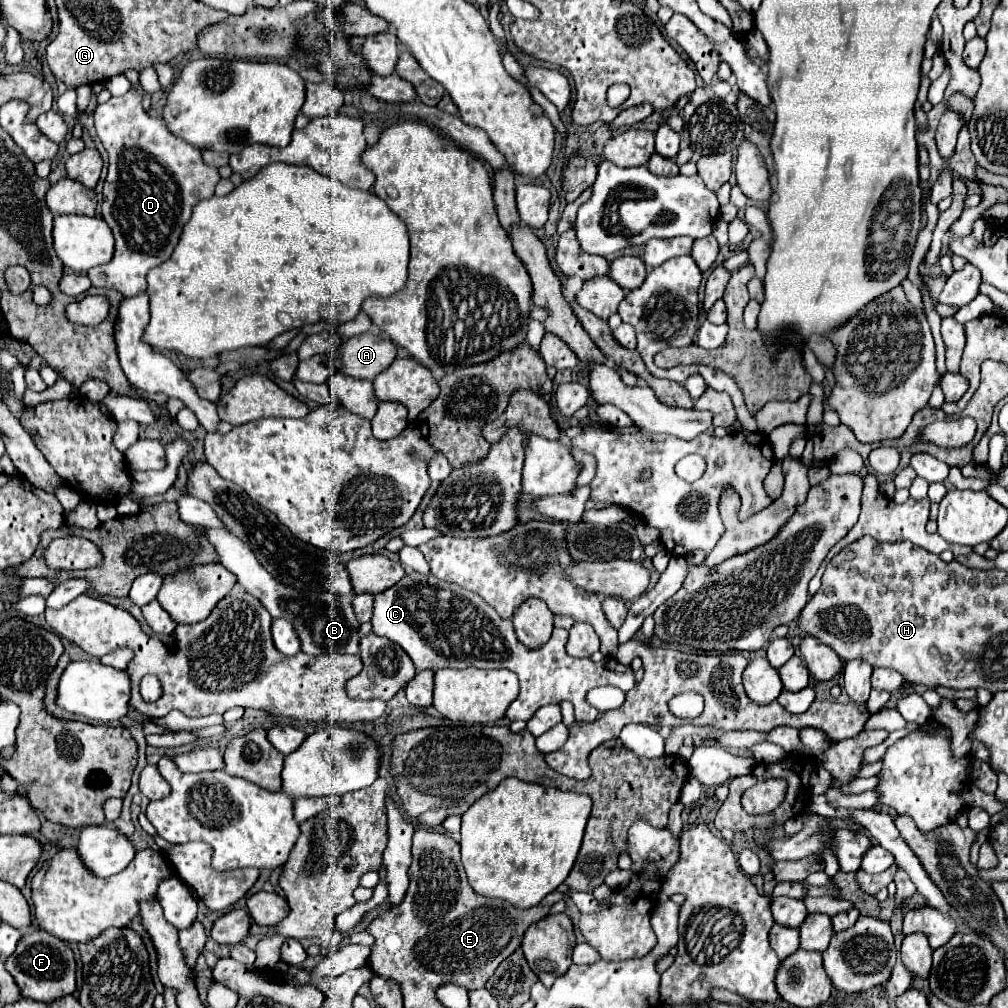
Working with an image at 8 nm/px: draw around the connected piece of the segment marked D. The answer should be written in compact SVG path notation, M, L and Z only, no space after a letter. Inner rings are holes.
M132 87L127 95L123 95L123 97L111 97L107 103L97 105L97 109L93 111L93 119L95 119L97 135L99 135L99 139L101 139L103 147L105 147L107 153L109 153L109 173L107 173L105 187L103 187L103 211L101 211L101 213L103 213L103 219L107 221L107 225L109 225L111 231L113 231L113 237L115 237L115 255L113 255L113 259L111 259L109 263L89 269L87 275L89 275L89 279L91 279L91 283L93 283L95 287L117 289L117 291L121 291L125 297L135 297L135 295L139 295L139 293L143 293L143 291L147 289L147 281L145 281L145 277L147 277L149 269L157 267L159 263L163 263L163 261L167 261L167 259L171 257L173 249L175 249L177 243L179 243L179 237L181 237L181 233L183 233L183 227L185 227L185 223L187 223L189 217L191 217L191 209L193 209L193 205L195 205L199 199L209 199L209 197L213 197L213 193L215 193L215 185L217 185L219 179L221 179L221 175L219 175L219 171L217 171L215 167L203 163L203 159L201 159L201 151L199 151L197 147L185 143L183 139L177 139L177 137L167 129L167 123L165 123L163 117L153 117L153 115L149 115L149 113L141 107L142 96L143 91L141 91L141 89Z

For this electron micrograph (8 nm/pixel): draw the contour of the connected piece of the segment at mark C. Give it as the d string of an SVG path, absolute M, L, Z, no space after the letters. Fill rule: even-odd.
M409 573L387 591L377 593L371 625L375 635L399 643L413 659L417 671L437 671L443 667L463 669L471 663L479 669L505 667L517 673L521 689L517 699L507 707L507 717L511 721L529 721L539 707L565 699L573 703L575 719L579 723L595 721L598 710L585 701L585 693L589 689L599 685L615 685L623 691L629 691L637 683L631 665L623 665L615 657L603 659L601 663L569 657L565 651L569 637L565 629L555 629L551 639L539 649L525 647L517 641L511 621L501 619L497 611L479 595L433 575Z

